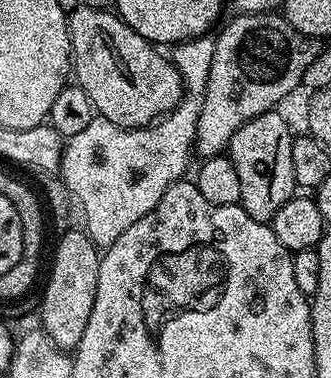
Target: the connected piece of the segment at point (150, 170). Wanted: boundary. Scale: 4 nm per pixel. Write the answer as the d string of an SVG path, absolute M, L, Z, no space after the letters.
M211 35L199 36L197 40L186 40L171 49L170 59L183 76L184 87L188 93L180 101L180 105L167 116L142 128L123 128L109 120L97 118L90 122L90 126L86 126L86 130L74 134L65 143L64 161L61 164L62 179L75 203L80 203L80 208L84 211L84 220L88 223L86 231L93 244L113 244L118 237L126 234L126 230L130 230L130 226L134 226L134 222L138 222L138 218L150 214L150 210L158 206L162 194L166 194L169 186L187 173L184 171L187 170L188 163L194 160L201 94L206 90L206 82L210 78L210 62L214 62L215 49L216 42Z

